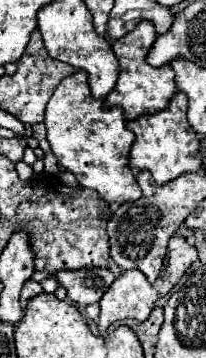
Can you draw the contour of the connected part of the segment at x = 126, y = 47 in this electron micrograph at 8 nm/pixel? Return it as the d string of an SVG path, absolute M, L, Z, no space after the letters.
M139 21L139 25L131 33L113 41L113 53L121 63L121 73L119 73L115 89L105 97L105 107L121 107L125 119L135 119L143 113L155 113L155 111L165 109L177 91L175 73L169 65L151 67L145 61L145 55L151 49L151 45L155 43L155 37L157 37L157 33L155 33L153 23Z

